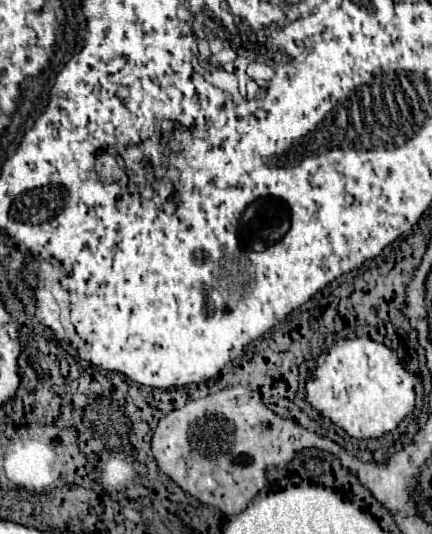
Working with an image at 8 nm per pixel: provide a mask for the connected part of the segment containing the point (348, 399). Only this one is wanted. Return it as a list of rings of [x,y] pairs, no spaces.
[[[370,335],[338,339],[332,347],[320,357],[320,361],[308,369],[306,375],[306,401],[322,417],[330,419],[334,425],[344,429],[354,439],[380,439],[394,431],[404,417],[414,415],[416,411],[416,375],[406,369],[406,363],[400,359],[398,351],[374,341]]]

